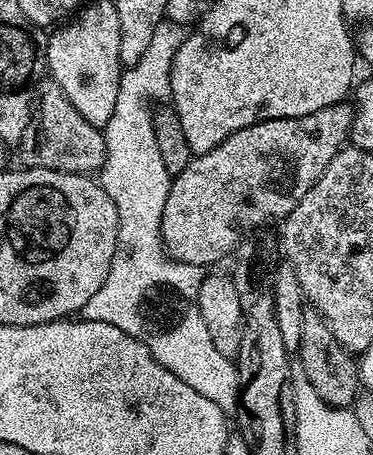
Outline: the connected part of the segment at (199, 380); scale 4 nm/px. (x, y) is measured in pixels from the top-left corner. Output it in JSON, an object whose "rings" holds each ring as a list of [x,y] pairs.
{"rings":[[[166,19],[161,23],[157,23],[157,27],[153,27],[153,36],[151,36],[149,47],[145,50],[145,55],[141,55],[141,59],[136,65],[124,68],[119,74],[119,94],[117,95],[115,110],[109,119],[109,123],[102,126],[103,138],[107,144],[107,158],[101,170],[102,187],[109,195],[109,199],[113,199],[113,203],[117,207],[117,219],[119,220],[117,239],[119,242],[117,243],[117,252],[113,255],[113,263],[109,267],[109,275],[105,275],[105,283],[101,283],[101,288],[97,290],[97,295],[93,295],[93,299],[89,299],[89,303],[85,303],[85,307],[81,310],[81,317],[82,320],[85,321],[113,323],[113,327],[121,327],[121,331],[125,331],[125,335],[142,338],[147,349],[151,352],[152,357],[154,357],[156,361],[160,361],[169,371],[173,371],[173,375],[177,375],[177,379],[181,379],[181,383],[189,383],[189,387],[193,387],[193,391],[201,391],[201,395],[205,395],[205,399],[213,399],[213,403],[217,403],[217,407],[221,407],[223,413],[231,415],[234,414],[237,409],[237,365],[232,358],[221,355],[221,351],[217,351],[217,347],[213,347],[213,339],[209,339],[209,327],[205,323],[205,319],[201,319],[198,304],[192,300],[193,294],[198,290],[201,280],[200,266],[181,265],[170,260],[167,255],[167,250],[163,247],[163,237],[159,234],[161,202],[169,195],[172,174],[168,173],[165,163],[161,163],[161,151],[157,151],[157,139],[153,135],[153,113],[150,108],[147,110],[147,97],[170,98],[171,64],[177,55],[177,51],[181,47],[181,43],[185,43],[187,34],[188,30],[181,23],[173,23]]]}

